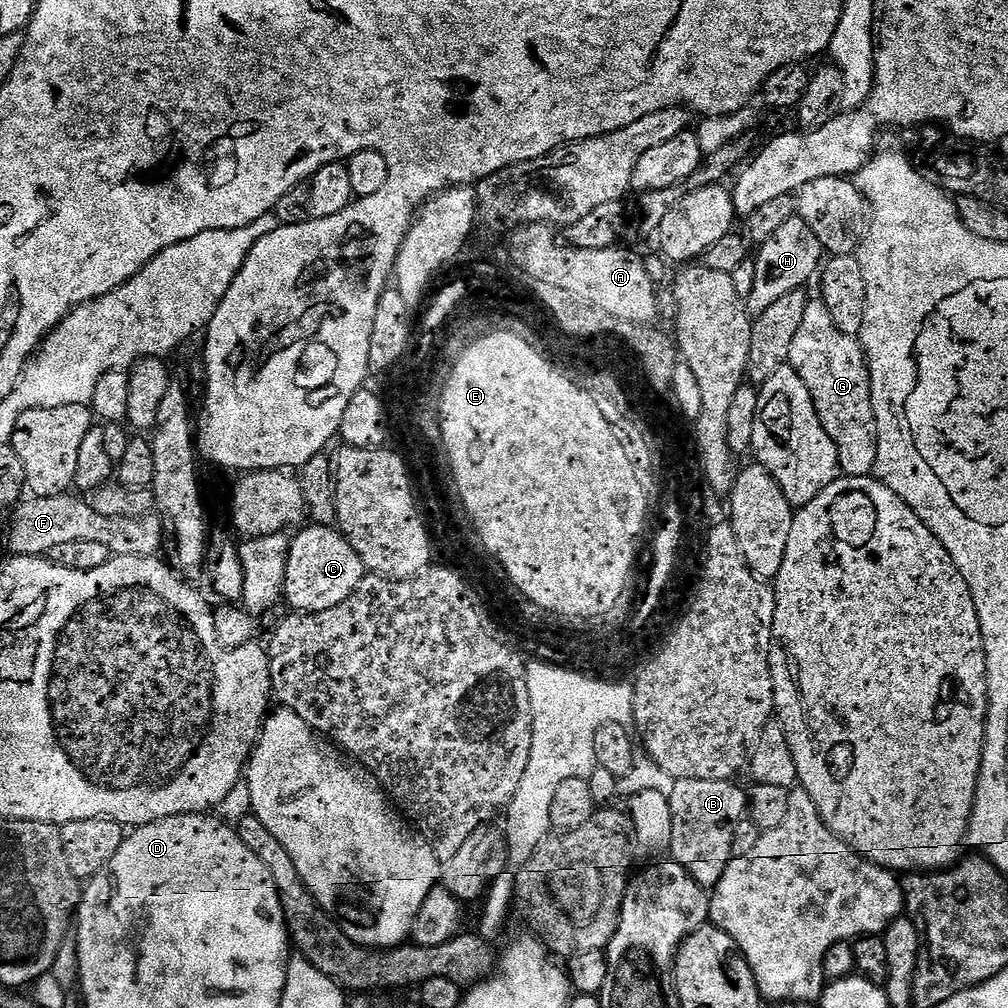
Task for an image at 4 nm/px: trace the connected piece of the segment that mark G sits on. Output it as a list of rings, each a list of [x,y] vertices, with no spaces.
[[[809,299],[788,362],[791,367],[795,367],[806,386],[823,429],[838,450],[841,473],[845,476],[864,477],[871,475],[876,465],[875,435],[863,422],[871,407],[872,391],[864,349],[859,339],[852,337],[851,340],[844,332],[847,331],[835,326],[823,300]]]

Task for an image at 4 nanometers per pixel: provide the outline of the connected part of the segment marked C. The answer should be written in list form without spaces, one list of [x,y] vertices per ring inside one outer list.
[[[335,527],[304,528],[293,538],[284,560],[284,596],[297,613],[321,612],[350,598],[365,576],[364,564]]]

